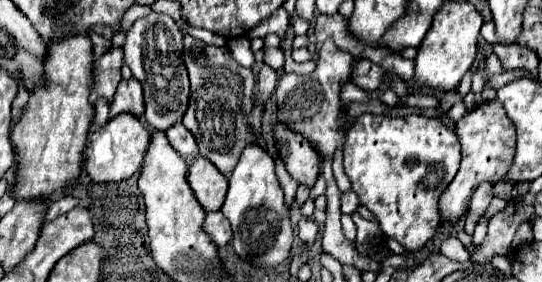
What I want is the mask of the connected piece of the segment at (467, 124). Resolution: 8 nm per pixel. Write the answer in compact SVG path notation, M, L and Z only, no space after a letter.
M499 99L485 101L473 111L467 111L457 121L457 135L461 141L461 167L439 201L443 221L457 221L459 217L463 217L469 209L477 185L483 181L495 183L497 179L501 179L507 171L507 165L511 165L511 157L515 155L515 125L507 117Z

